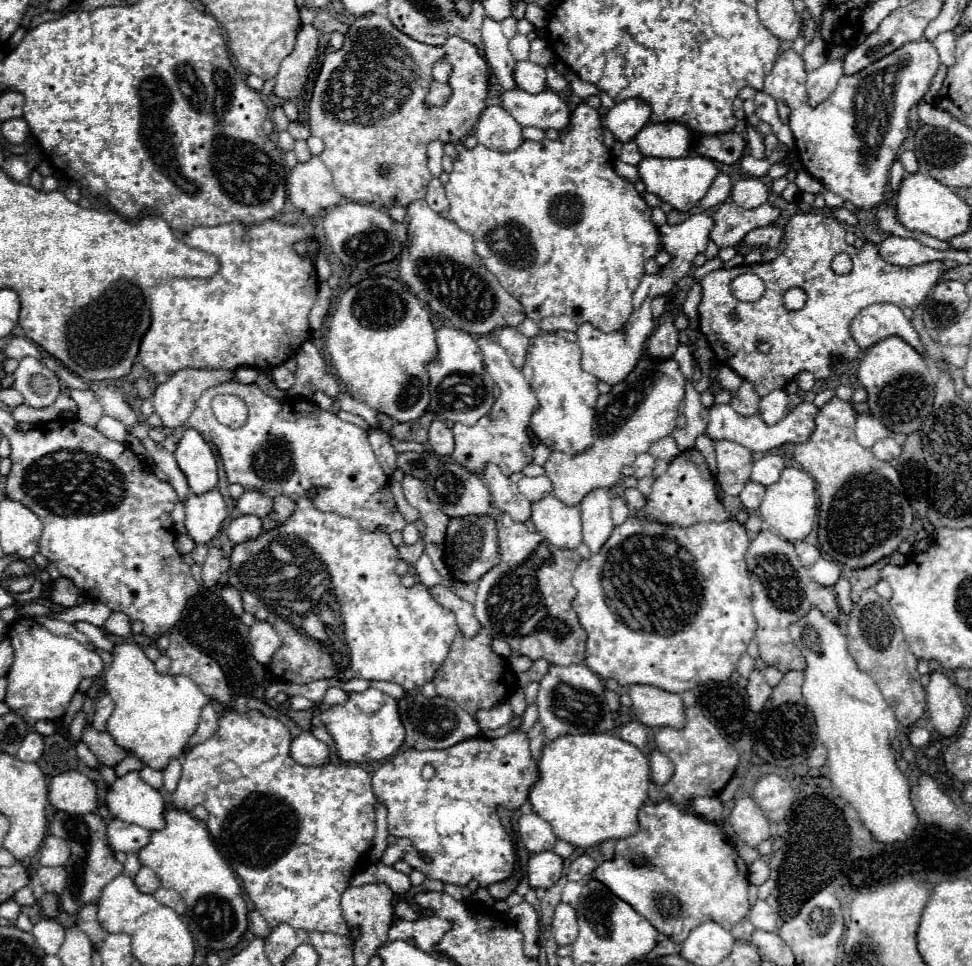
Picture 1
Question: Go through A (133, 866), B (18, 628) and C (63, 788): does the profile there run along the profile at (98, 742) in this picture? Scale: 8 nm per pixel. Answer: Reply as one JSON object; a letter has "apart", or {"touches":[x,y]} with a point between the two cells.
{"A":"apart","B":"apart","C":"apart"}

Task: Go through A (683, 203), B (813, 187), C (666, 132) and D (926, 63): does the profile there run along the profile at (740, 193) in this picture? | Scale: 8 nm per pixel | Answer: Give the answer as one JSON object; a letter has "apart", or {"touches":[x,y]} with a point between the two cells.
{"A":"apart","B":"apart","C":"apart","D":"apart"}

